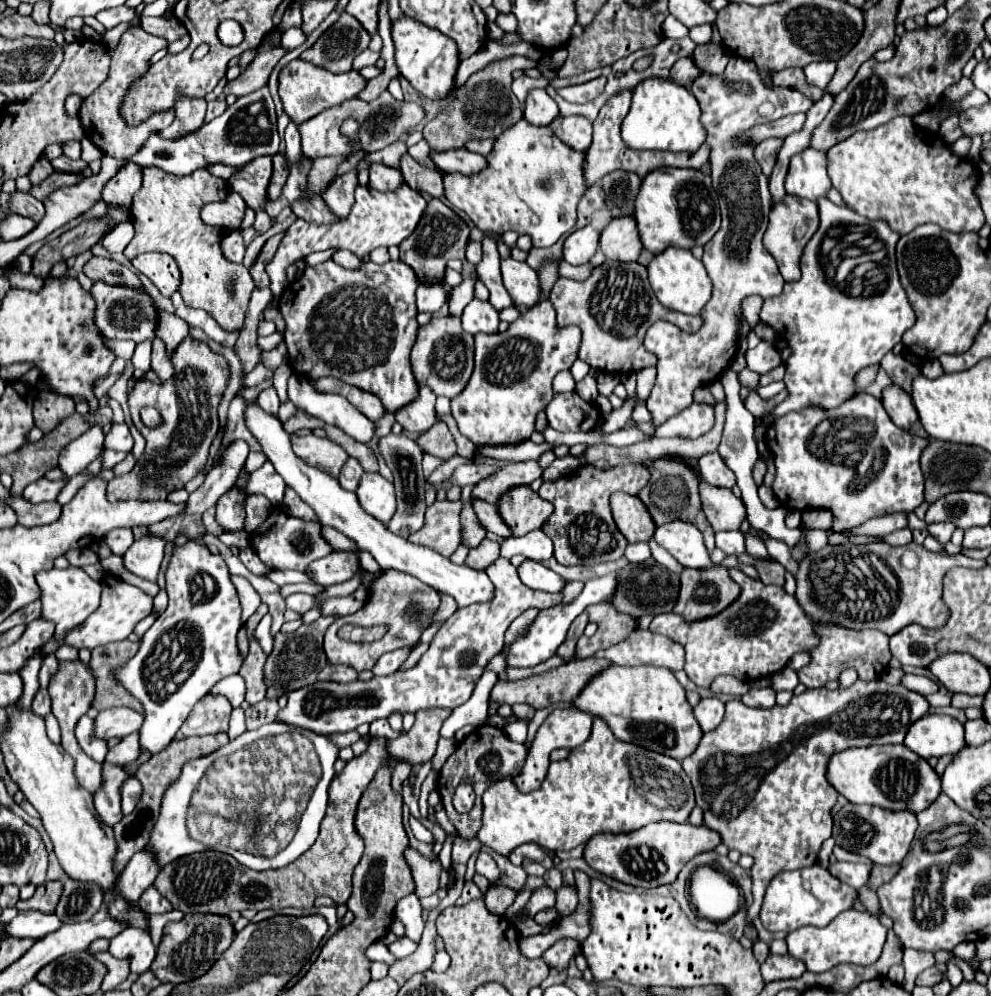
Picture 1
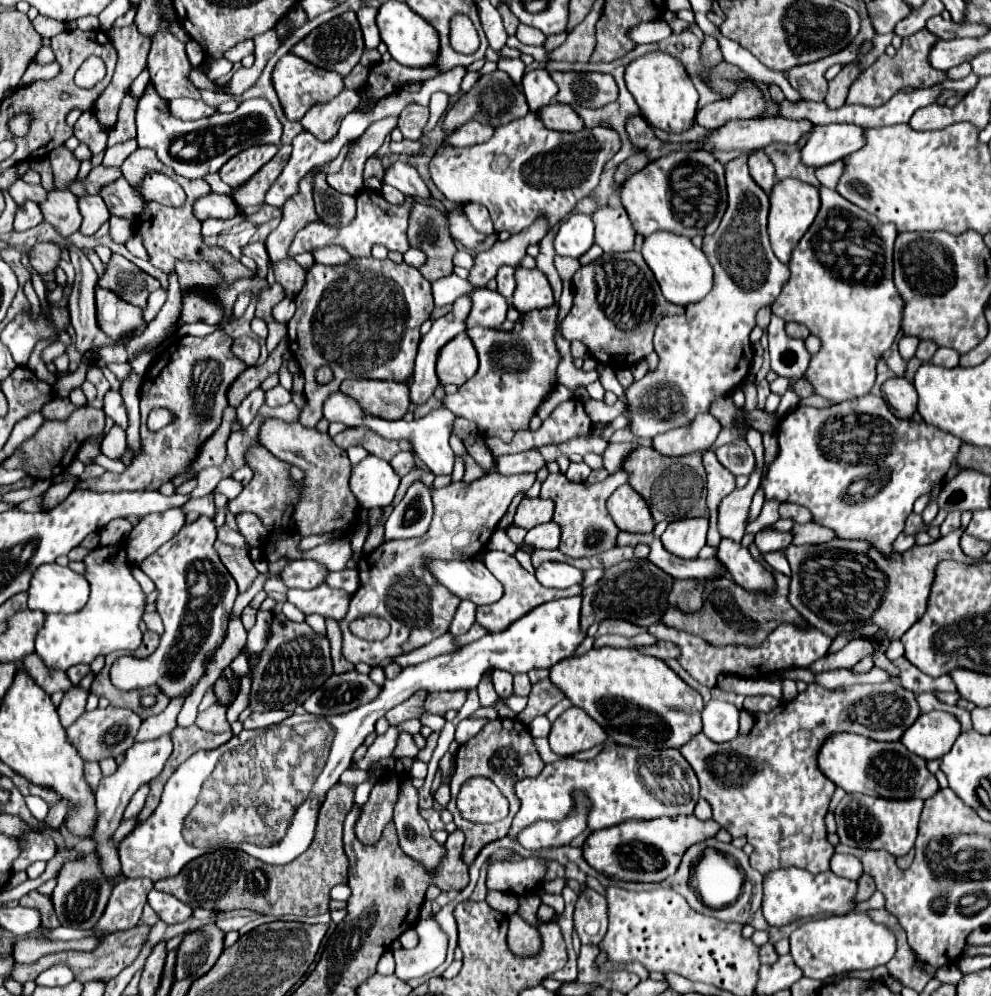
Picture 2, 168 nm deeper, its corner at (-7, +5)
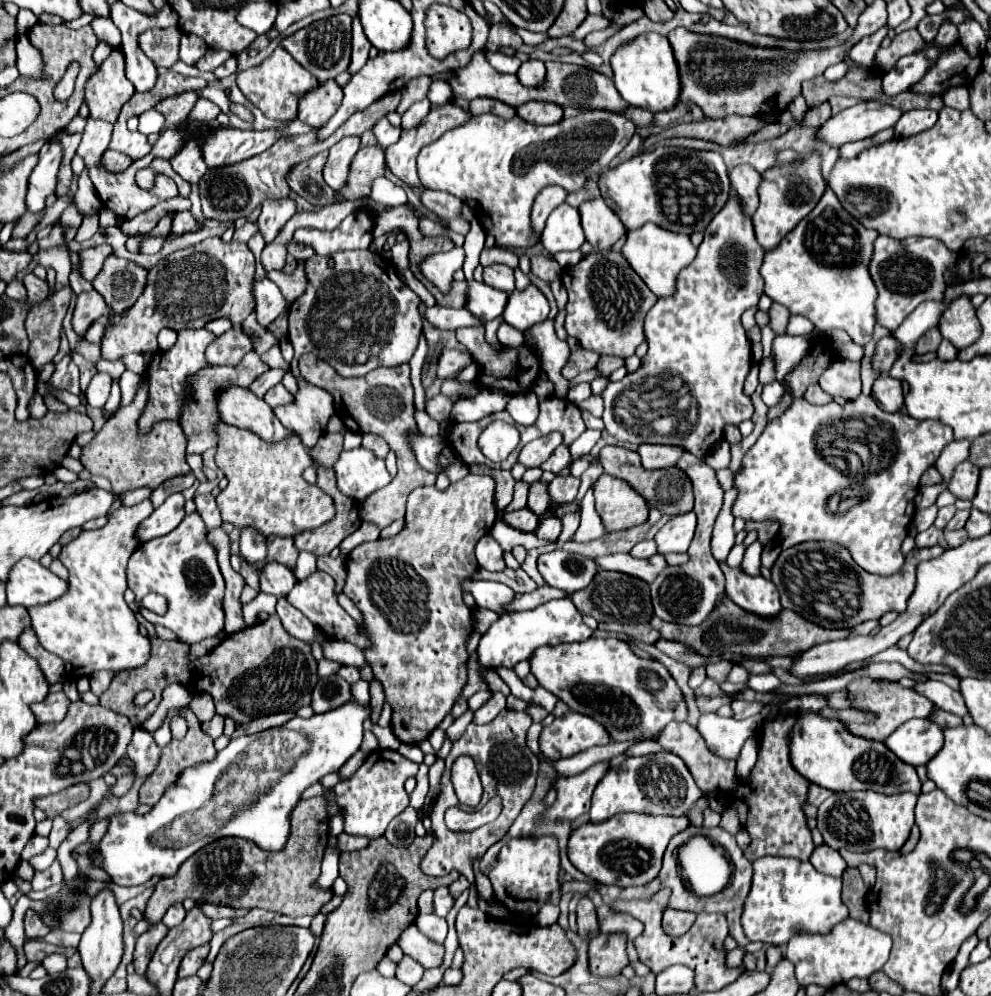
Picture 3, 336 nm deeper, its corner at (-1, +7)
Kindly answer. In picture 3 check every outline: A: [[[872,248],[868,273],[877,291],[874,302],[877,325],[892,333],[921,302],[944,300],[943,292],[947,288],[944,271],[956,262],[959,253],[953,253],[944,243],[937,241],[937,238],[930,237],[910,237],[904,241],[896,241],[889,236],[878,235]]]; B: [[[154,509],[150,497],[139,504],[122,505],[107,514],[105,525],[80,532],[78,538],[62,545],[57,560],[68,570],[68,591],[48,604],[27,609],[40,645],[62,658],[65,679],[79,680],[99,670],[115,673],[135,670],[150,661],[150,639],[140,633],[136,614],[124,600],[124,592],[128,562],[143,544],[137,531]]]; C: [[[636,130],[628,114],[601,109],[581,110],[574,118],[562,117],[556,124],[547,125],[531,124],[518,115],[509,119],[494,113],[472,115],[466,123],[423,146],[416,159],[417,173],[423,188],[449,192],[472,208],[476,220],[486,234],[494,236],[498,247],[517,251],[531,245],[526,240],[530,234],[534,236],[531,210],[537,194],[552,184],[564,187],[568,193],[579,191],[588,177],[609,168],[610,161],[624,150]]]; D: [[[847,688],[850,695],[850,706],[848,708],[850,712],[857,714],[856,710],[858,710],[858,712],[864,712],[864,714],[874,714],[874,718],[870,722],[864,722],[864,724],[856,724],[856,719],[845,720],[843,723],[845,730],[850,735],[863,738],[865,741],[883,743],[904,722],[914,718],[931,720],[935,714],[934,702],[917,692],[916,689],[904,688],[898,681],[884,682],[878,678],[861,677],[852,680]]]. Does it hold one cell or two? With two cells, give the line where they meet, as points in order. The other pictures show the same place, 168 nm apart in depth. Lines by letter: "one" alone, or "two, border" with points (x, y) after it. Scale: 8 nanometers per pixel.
A: one
B: one
C: one
D: one

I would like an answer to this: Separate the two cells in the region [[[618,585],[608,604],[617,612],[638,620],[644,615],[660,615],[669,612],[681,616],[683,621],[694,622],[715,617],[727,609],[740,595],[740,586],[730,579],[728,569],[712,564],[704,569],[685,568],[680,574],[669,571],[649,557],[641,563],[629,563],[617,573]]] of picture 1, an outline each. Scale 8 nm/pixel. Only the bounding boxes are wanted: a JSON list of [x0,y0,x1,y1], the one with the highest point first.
[[608,557,680,620],[672,564,740,622]]

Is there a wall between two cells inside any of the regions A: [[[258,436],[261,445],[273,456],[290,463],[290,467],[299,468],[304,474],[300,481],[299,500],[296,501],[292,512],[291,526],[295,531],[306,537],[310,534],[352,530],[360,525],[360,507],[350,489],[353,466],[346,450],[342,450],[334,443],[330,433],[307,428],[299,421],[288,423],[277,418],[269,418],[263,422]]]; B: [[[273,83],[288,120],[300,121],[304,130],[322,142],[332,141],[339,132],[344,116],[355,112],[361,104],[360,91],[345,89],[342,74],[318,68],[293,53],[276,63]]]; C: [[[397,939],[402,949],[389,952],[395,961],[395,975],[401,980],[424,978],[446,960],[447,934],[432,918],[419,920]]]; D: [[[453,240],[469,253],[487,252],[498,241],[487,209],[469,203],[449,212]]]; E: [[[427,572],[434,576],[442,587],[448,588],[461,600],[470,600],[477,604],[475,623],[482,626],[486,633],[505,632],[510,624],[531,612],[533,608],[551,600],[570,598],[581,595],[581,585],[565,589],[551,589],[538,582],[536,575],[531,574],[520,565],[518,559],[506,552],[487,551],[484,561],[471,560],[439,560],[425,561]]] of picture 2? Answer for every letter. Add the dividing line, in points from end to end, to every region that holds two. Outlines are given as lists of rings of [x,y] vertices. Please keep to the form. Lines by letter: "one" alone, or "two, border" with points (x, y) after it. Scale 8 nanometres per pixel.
A: one
B: two, border (345, 89), (332, 99), (315, 104), (300, 120)
C: two, border (415, 927), (414, 929), (418, 936), (417, 944), (414, 947), (402, 949)
D: two, border (462, 206), (465, 217), (478, 231), (496, 235)
E: two, border (484, 561), (485, 567), (501, 584), (503, 593), (496, 601), (477, 605)

